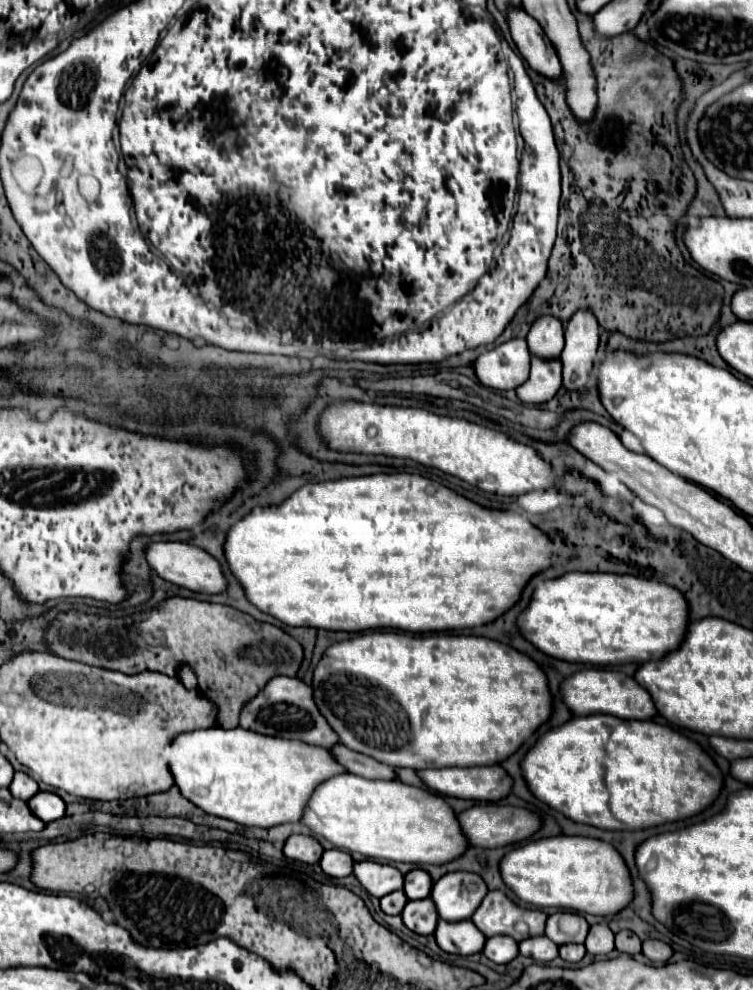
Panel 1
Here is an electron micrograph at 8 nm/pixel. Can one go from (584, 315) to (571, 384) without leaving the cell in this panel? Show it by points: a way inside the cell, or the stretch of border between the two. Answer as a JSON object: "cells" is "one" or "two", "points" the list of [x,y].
{"cells":"one","points":[[566,380]]}

